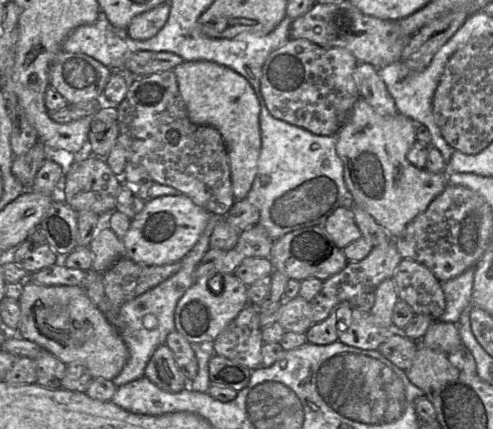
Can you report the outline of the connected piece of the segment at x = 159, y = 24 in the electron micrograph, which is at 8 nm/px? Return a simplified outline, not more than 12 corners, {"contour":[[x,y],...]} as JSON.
{"contour":[[169,1],[135,15],[127,34],[147,40],[165,25]]}

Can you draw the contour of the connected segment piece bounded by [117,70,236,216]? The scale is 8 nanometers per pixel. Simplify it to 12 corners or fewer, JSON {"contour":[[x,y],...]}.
{"contour":[[173,70],[118,105],[128,162],[211,214],[236,199],[227,147]]}

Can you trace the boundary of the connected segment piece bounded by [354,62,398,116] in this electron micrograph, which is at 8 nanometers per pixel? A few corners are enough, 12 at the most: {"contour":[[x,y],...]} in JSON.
{"contour":[[358,63],[354,81],[378,114],[398,113],[394,99],[368,63]]}

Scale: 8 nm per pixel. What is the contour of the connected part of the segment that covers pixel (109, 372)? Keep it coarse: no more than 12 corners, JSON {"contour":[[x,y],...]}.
{"contour":[[23,283],[17,335],[93,378],[129,359],[82,287]]}

